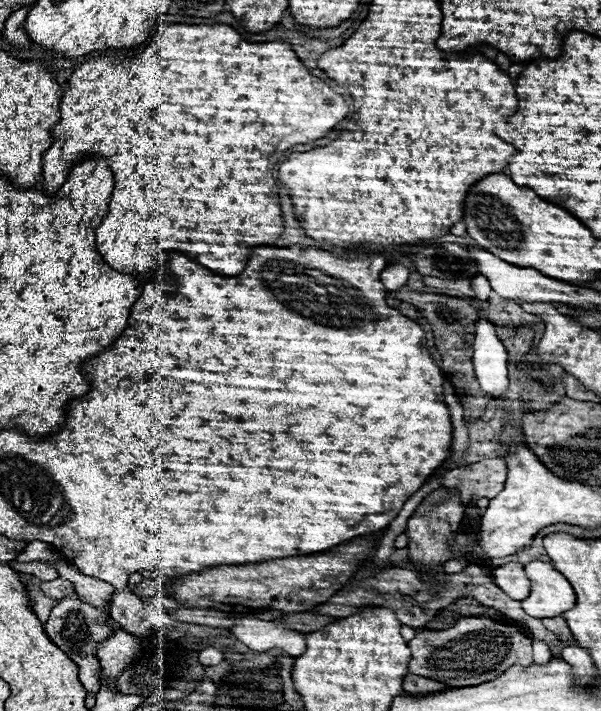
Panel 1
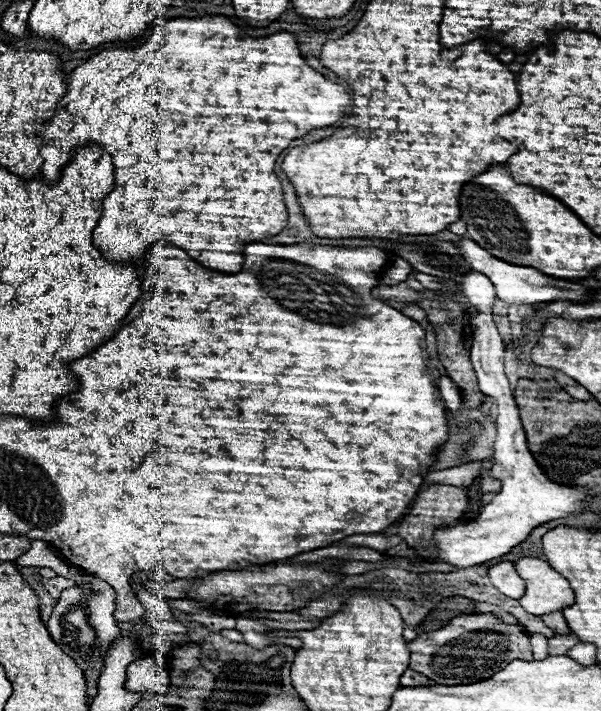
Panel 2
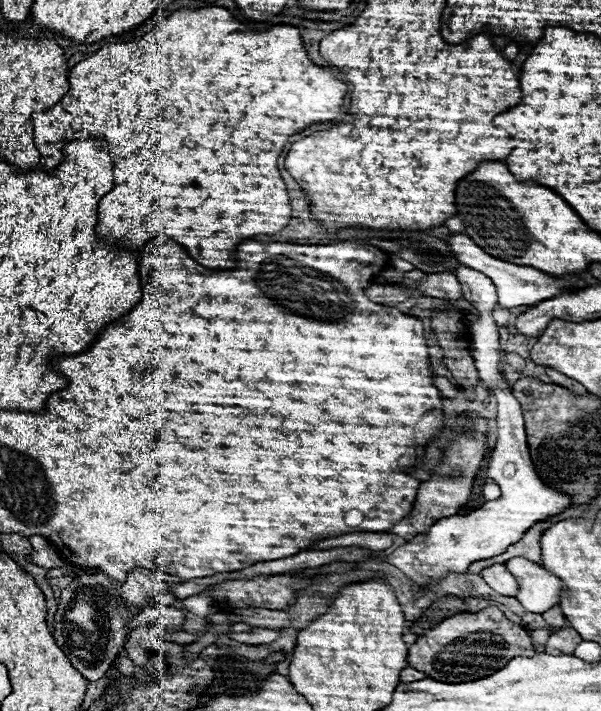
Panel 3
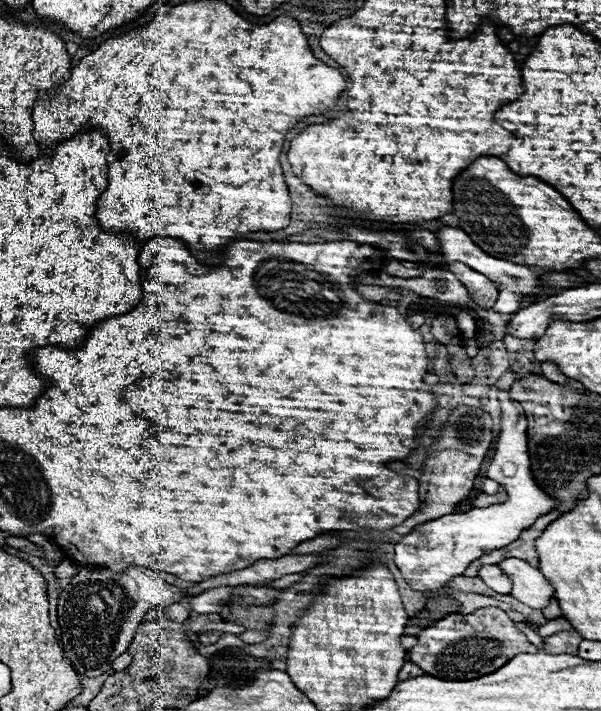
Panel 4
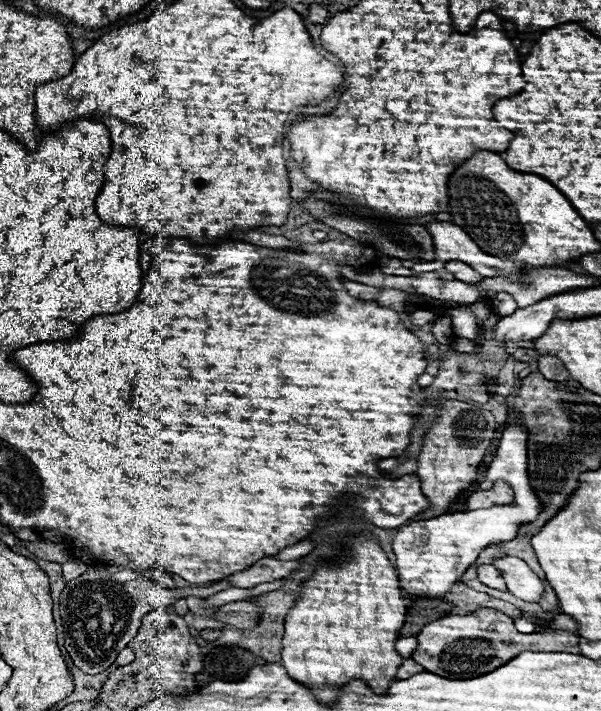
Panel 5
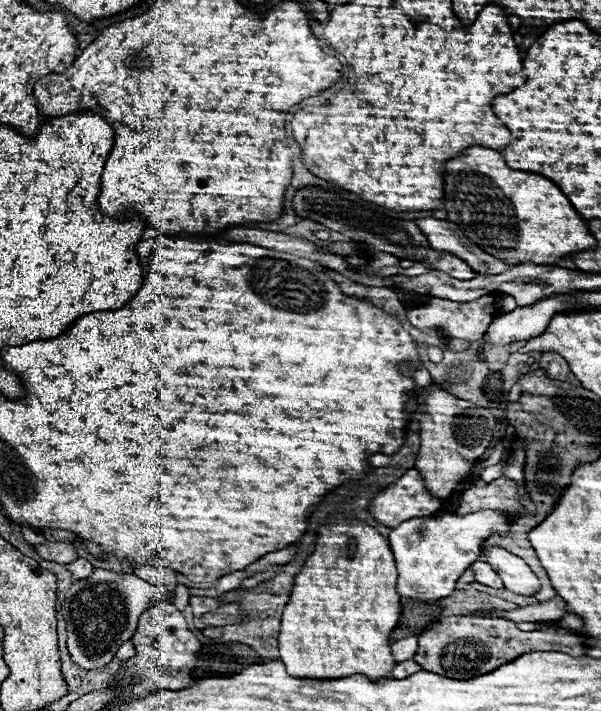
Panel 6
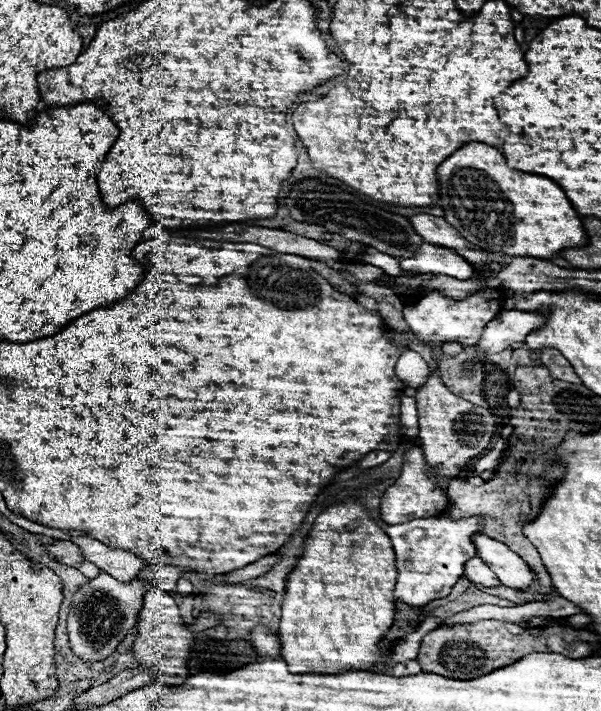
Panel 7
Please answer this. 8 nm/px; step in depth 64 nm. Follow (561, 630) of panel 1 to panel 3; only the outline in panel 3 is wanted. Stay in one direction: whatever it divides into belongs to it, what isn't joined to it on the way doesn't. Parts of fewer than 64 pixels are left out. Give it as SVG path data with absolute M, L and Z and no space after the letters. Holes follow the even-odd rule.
M556 606L556 608L550 608L550 610L544 612L542 616L544 616L544 620L546 620L546 624L548 624L550 628L564 628L564 626L568 626L566 620L564 620L564 614L560 612L558 606Z

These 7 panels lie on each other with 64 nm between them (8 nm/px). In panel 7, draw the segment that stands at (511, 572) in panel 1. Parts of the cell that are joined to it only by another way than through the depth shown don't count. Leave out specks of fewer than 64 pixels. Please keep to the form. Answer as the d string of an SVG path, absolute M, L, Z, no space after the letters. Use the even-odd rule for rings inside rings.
M480 558L468 560L464 574L466 574L466 576L470 578L470 582L474 582L474 584L482 584L482 586L488 586L488 588L500 586L498 576L496 576Z

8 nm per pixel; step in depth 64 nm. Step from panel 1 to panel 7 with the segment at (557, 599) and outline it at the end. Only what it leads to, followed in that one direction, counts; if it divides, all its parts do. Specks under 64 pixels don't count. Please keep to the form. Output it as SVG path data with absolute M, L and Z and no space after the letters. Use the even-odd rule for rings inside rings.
M486 534L474 536L474 544L478 550L478 558L482 558L492 568L492 572L496 572L504 586L514 590L526 590L534 584L534 574L530 572L528 564L510 548L488 538Z

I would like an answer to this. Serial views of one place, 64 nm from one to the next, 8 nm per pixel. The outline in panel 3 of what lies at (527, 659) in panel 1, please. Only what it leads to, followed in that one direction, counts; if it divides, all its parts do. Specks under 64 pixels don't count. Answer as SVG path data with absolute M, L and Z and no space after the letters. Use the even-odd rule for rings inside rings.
M486 608L476 614L464 612L446 618L436 628L424 632L408 650L408 662L412 668L424 672L432 680L440 680L446 684L480 680L504 668L508 660L516 656L533 657L536 654L530 644L528 630L506 620L498 608Z

